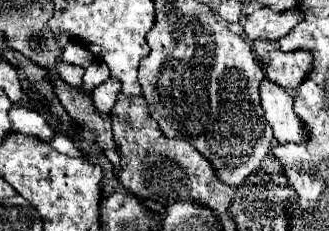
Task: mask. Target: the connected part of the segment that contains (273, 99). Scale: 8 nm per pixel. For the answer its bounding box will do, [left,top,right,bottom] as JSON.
[261,78,307,144]

